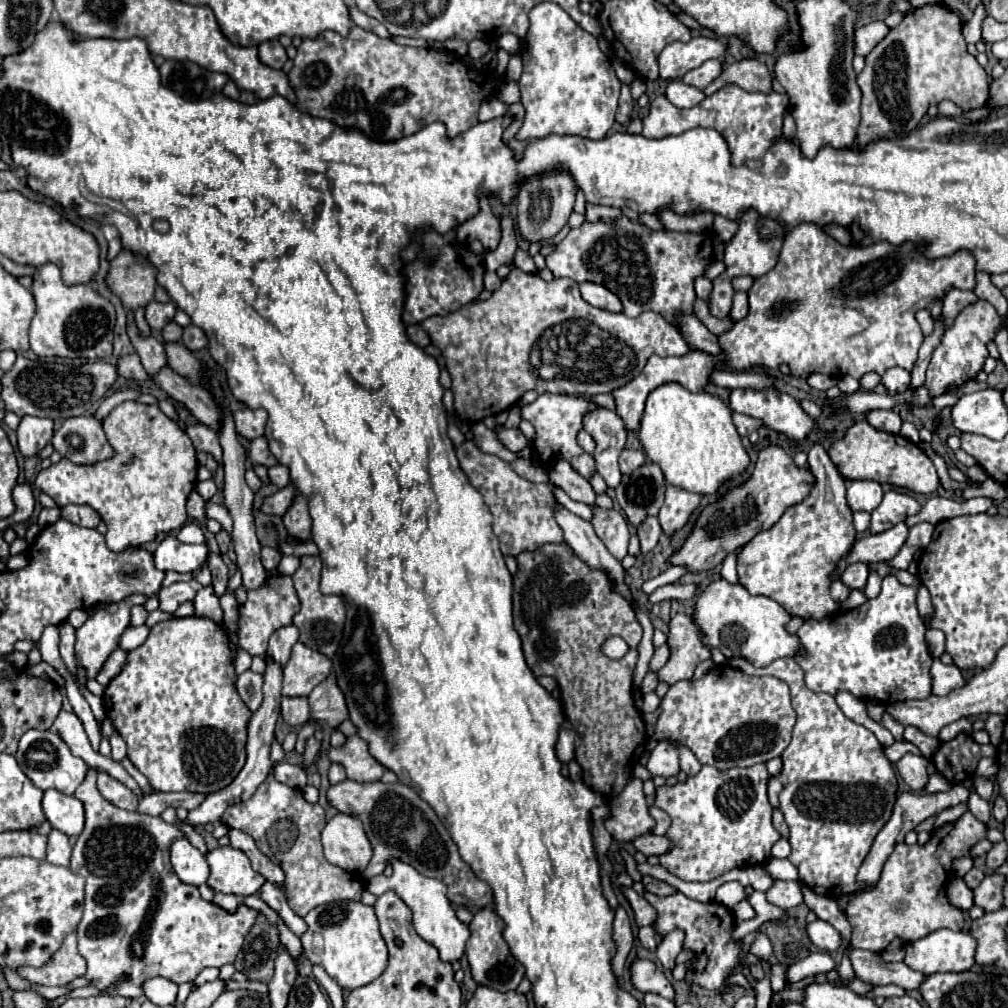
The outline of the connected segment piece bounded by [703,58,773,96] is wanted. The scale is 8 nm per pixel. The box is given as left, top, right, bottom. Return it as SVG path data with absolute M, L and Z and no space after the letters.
M745 58L741 62L729 64L723 70L723 74L713 84L709 84L703 92L705 92L705 96L711 96L725 84L737 84L747 92L771 92L773 90L771 80L773 80L773 76L765 64L761 64L759 60L753 60L753 58Z

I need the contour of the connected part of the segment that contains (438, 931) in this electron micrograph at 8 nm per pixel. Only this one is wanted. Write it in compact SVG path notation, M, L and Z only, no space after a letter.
M393 860L393 876L391 878L381 878L381 880L367 880L367 890L375 896L381 896L387 890L393 890L399 894L399 898L409 906L413 912L413 928L415 932L429 944L433 944L441 956L441 960L453 964L463 956L465 942L469 938L469 928L467 924L459 922L455 916L455 910L451 908L451 902L447 900L445 884L441 880L431 880L421 876L413 866L403 864L401 860Z

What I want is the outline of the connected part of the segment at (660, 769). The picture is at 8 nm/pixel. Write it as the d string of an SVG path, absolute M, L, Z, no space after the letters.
M659 742L649 756L647 770L651 772L651 776L663 776L663 778L677 776L679 774L677 746L673 746L669 742Z

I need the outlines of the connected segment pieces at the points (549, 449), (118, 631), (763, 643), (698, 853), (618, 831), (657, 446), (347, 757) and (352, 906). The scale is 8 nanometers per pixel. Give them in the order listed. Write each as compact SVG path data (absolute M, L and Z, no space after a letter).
M541 394L533 404L521 406L521 418L529 420L535 430L537 430L537 440L535 440L535 450L539 452L539 456L543 460L551 460L551 458L565 458L569 460L573 466L581 466L583 464L583 474L587 480L591 478L591 474L595 472L595 460L591 454L585 454L581 450L581 446L577 444L577 432L583 428L581 426L581 416L587 410L593 410L595 404L583 400L583 398L575 398L575 396L561 396L561 394Z
M133 594L128 598L109 604L105 608L97 608L89 614L87 622L77 628L77 644L75 644L75 656L77 656L77 664L83 666L87 670L87 678L95 678L97 672L101 670L103 662L109 658L109 654L117 648L117 640L123 634L125 628L130 625L130 609L134 605L143 605L148 597L141 594Z
M725 580L711 582L697 598L695 622L705 632L705 644L719 648L727 658L745 658L755 668L765 668L777 658L797 656L801 642L797 634L787 632L787 624L793 616L767 596L751 596L743 586L729 584Z
M755 764L751 768L731 768L731 770L717 770L713 766L703 766L701 772L697 776L687 778L685 784L657 788L655 806L669 814L671 828L667 832L667 838L675 844L671 852L659 858L661 866L685 882L707 882L719 878L721 874L729 872L735 866L755 866L769 860L771 846L781 836L771 822L773 808L767 800L767 780L769 774L765 764Z
M633 778L625 790L611 800L611 818L605 822L605 828L617 842L633 842L637 836L649 834L653 826L643 794L643 780Z
M677 382L661 384L649 394L639 440L647 460L663 470L669 484L697 494L717 492L725 480L741 474L749 464L749 456L731 420L731 408L719 396L703 390L689 392Z
M357 734L347 736L345 744L329 750L329 760L333 764L341 764L349 780L355 782L375 782L383 776L385 768L369 754L367 742L363 742Z
M329 902L313 908L305 922L309 930L301 936L305 956L311 964L319 964L325 972L337 980L345 990L355 990L373 982L387 968L387 946L379 932L379 922L373 906L361 902Z

